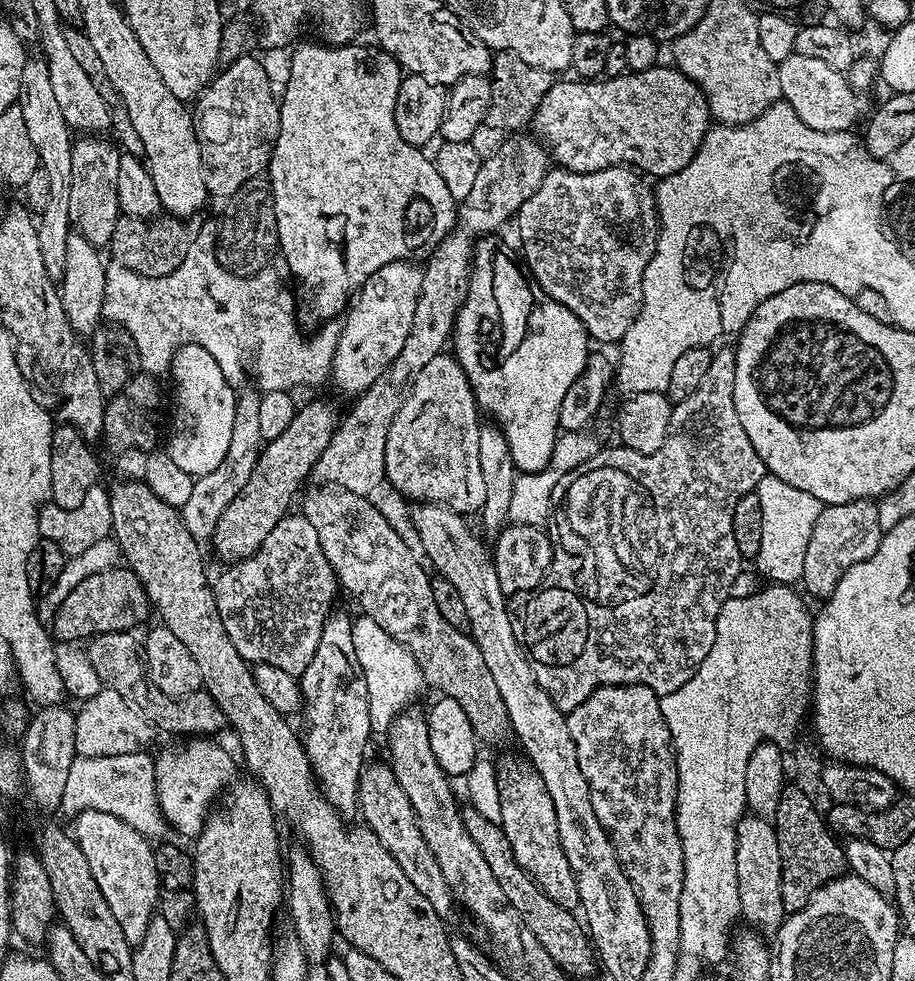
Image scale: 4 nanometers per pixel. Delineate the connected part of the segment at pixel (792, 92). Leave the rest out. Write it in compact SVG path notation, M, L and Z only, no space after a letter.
M793 52L791 56L779 61L776 69L776 77L780 83L780 95L790 106L794 106L794 114L810 130L819 132L847 132L853 126L852 123L860 116L860 100L857 89L853 88L852 81L841 69L822 62L822 58L806 58L806 54Z

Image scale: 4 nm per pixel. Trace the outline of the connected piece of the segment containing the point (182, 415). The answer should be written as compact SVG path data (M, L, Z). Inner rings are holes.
M183 344L171 357L172 380L176 383L176 413L172 416L172 429L168 432L166 451L174 463L194 478L218 470L226 450L230 447L230 434L234 430L234 410L237 389L222 374L222 366L214 362L214 354L197 344Z

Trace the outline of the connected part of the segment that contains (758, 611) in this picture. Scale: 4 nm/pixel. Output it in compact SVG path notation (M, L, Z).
M769 583L764 588L752 593L751 596L729 595L720 608L716 619L716 637L714 646L710 646L710 654L698 666L694 678L686 682L674 694L660 697L660 709L662 718L666 718L666 726L672 735L672 746L676 754L676 833L682 842L682 858L684 859L684 881L680 894L680 946L685 953L697 956L708 964L716 964L720 959L727 957L730 952L730 941L734 935L734 929L740 916L740 903L738 902L738 870L736 869L736 824L746 812L746 762L750 762L750 754L759 744L775 742L784 746L788 736L798 736L801 731L800 723L805 723L812 703L812 622L813 613L808 613L806 605L800 601L800 596L795 592L796 588L787 584Z

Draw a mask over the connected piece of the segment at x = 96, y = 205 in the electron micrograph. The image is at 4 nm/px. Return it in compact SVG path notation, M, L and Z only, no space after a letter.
M84 134L72 145L69 218L75 231L92 244L108 246L113 243L116 222L122 215L118 202L118 166L122 152L115 143L112 145L110 141L100 139L104 138L96 134Z

